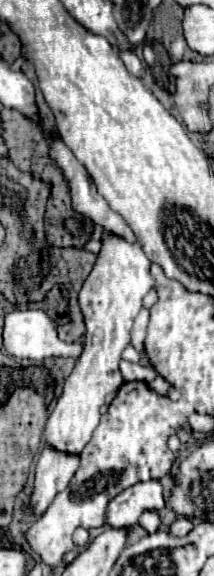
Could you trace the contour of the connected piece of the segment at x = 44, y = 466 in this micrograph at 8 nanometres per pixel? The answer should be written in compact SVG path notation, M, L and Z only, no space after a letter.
M52 448L42 450L34 472L34 490L30 494L30 512L34 516L40 516L50 506L54 496L68 486L78 470L78 464L78 456L64 456Z

